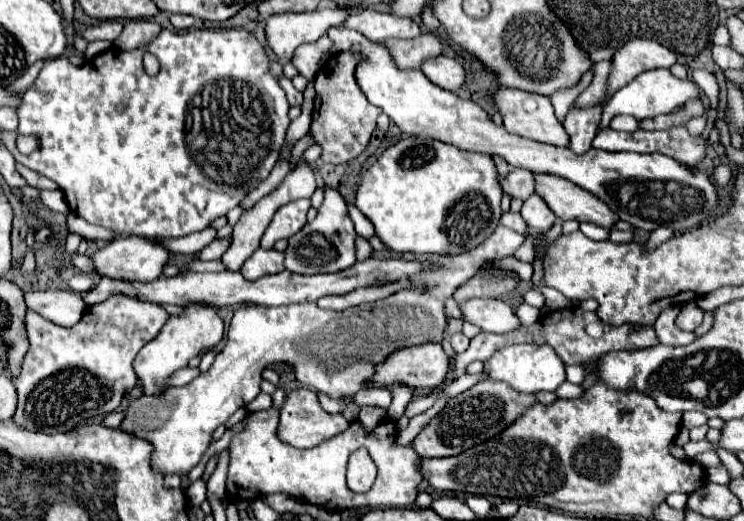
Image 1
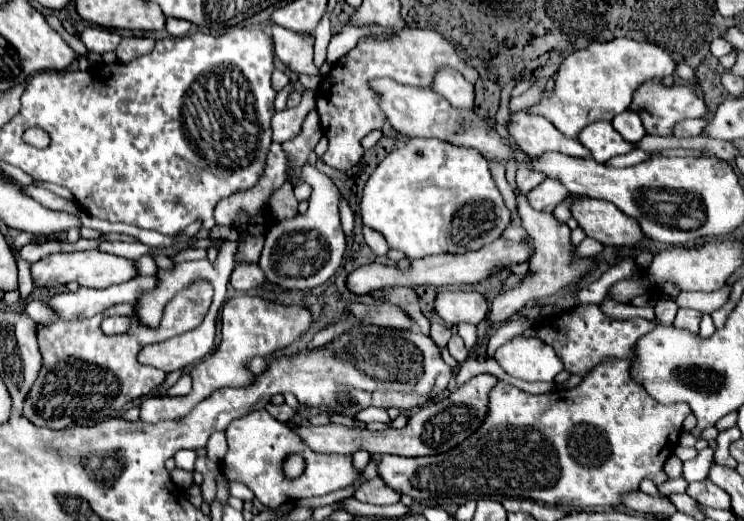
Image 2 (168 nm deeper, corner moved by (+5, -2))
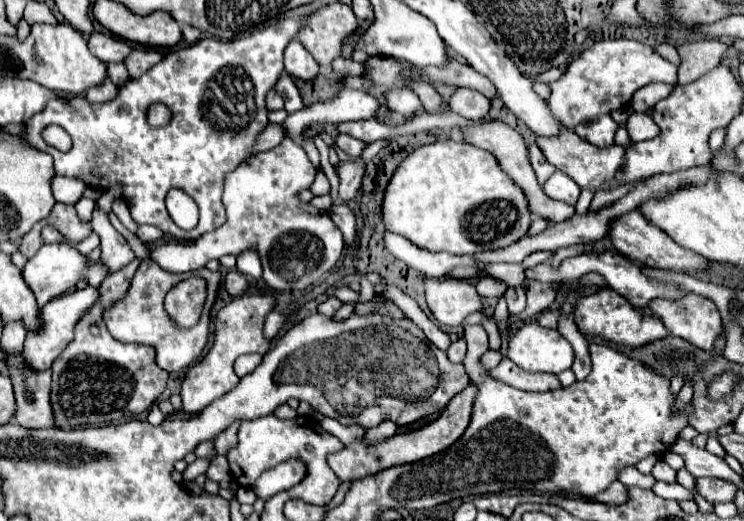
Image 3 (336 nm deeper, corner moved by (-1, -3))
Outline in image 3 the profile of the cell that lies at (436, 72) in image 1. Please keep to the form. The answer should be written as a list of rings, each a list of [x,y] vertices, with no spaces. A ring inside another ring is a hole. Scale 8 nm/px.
[[[461,87],[453,93],[451,101],[449,101],[449,107],[463,115],[465,119],[471,119],[471,121],[477,121],[477,119],[485,119],[489,115],[489,107],[491,107],[491,101],[481,95],[479,91],[475,89],[467,89],[467,87]]]

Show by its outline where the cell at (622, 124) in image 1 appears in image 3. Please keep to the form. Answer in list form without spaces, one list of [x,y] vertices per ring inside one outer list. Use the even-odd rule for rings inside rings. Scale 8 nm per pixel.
[[[633,113],[627,123],[625,123],[627,131],[629,131],[629,139],[635,141],[647,141],[659,135],[659,127],[655,125],[655,121],[643,113]]]

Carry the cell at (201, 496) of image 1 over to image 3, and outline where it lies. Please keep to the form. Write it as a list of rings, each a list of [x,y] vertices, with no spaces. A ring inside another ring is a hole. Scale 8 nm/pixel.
[[[217,455],[215,457],[215,461],[211,463],[211,467],[207,469],[207,473],[205,473],[207,477],[211,477],[213,481],[221,481],[221,479],[229,479],[231,477],[231,471],[229,471],[229,463],[227,463],[227,459],[223,457],[223,455]]]

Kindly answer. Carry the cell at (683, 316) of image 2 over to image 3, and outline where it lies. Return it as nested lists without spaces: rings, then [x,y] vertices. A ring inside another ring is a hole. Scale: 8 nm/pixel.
[[[689,293],[681,299],[653,299],[649,303],[649,309],[663,321],[663,325],[669,329],[671,335],[683,337],[687,341],[691,341],[695,347],[701,347],[705,351],[713,349],[715,339],[721,335],[723,325],[721,325],[721,315],[715,307],[715,303],[709,299],[703,299],[701,295]]]

